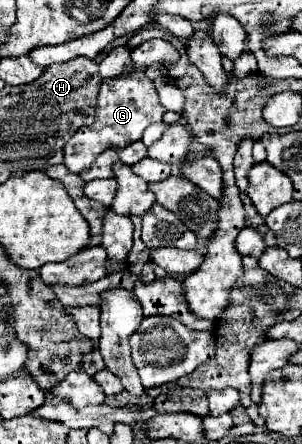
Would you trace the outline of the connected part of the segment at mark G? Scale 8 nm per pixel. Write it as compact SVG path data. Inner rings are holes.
M157 38L153 41L145 41L131 50L131 71L129 73L123 73L113 79L103 79L99 97L97 97L95 123L89 127L81 127L77 133L73 133L73 137L63 147L63 155L65 155L63 163L69 171L73 171L77 175L83 173L85 169L89 169L93 165L93 161L105 149L127 147L129 143L141 139L143 129L149 123L161 121L165 107L159 103L155 85L151 79L147 79L145 71L147 71L147 67L151 67L155 63L173 63L173 61L177 61L177 57L179 57L179 51L165 39Z

